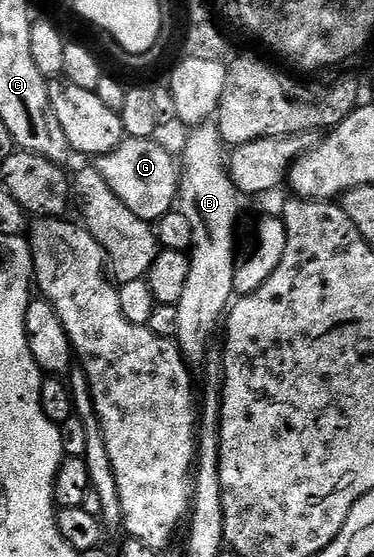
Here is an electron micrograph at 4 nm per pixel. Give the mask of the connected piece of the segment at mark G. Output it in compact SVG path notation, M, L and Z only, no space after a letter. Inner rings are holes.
M124 138L117 149L98 156L93 166L105 177L105 185L137 213L137 217L148 221L157 221L165 217L176 206L179 198L179 181L181 167L175 159L159 144L158 138L128 139Z

